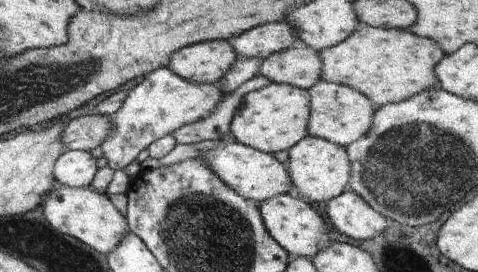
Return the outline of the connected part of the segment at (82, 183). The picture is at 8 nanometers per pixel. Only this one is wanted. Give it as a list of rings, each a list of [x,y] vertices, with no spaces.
[[[69,150],[59,156],[53,173],[58,185],[80,188],[91,185],[97,170],[97,158],[89,150]]]

